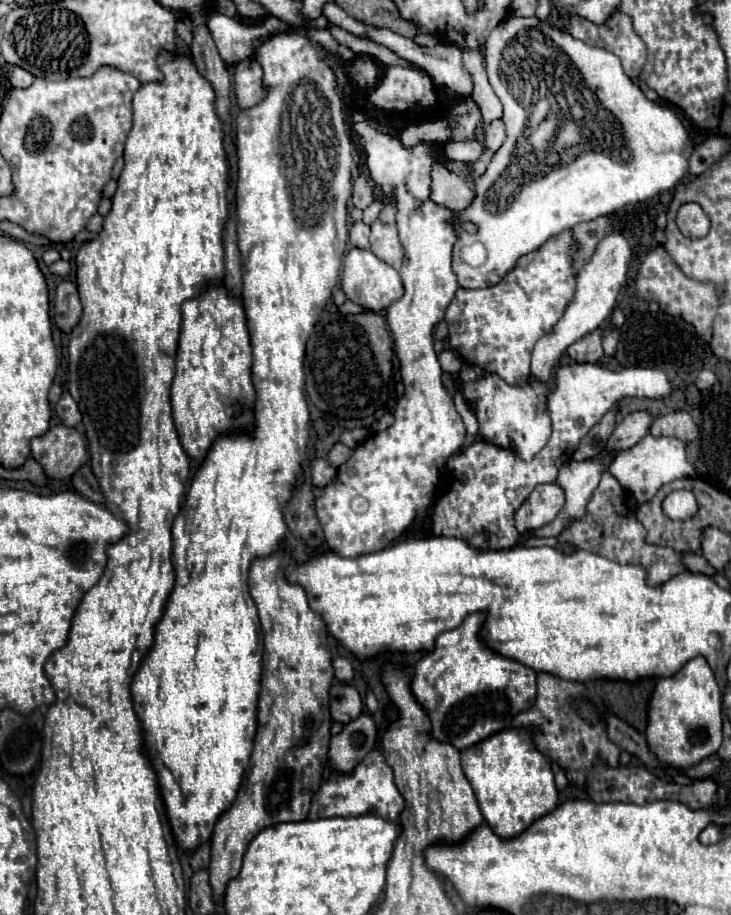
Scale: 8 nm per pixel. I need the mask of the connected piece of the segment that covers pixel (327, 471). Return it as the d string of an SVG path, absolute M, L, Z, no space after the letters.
M317 459L311 465L311 473L313 473L313 485L315 487L327 487L335 479L337 469L327 459Z

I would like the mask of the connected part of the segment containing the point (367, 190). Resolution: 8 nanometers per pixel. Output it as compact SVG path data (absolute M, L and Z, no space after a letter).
M361 175L355 183L353 183L353 205L357 209L367 209L373 203L375 195L373 195L373 187L369 185L369 179L365 175Z

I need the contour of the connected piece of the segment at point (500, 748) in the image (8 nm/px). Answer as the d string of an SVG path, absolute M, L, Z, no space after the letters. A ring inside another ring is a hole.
M523 729L495 733L493 737L463 751L461 767L475 791L481 815L501 839L513 839L521 835L533 821L557 809L559 797L551 765Z

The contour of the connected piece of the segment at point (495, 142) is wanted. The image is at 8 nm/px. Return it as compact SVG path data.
M493 121L493 123L485 129L483 137L479 137L479 139L483 139L485 147L491 147L493 151L497 151L497 149L501 147L501 143L505 141L505 127L503 127L503 121Z

